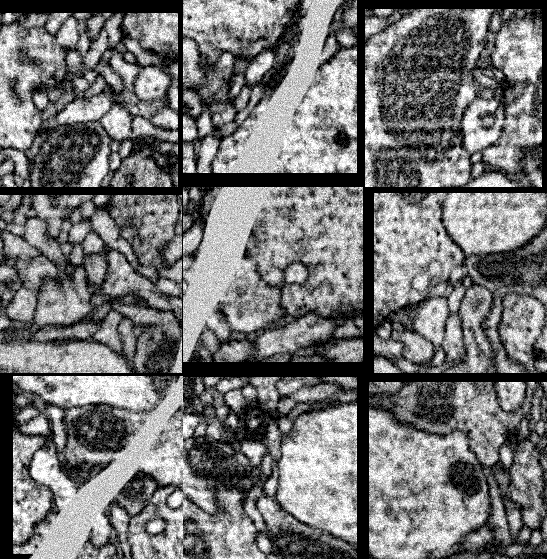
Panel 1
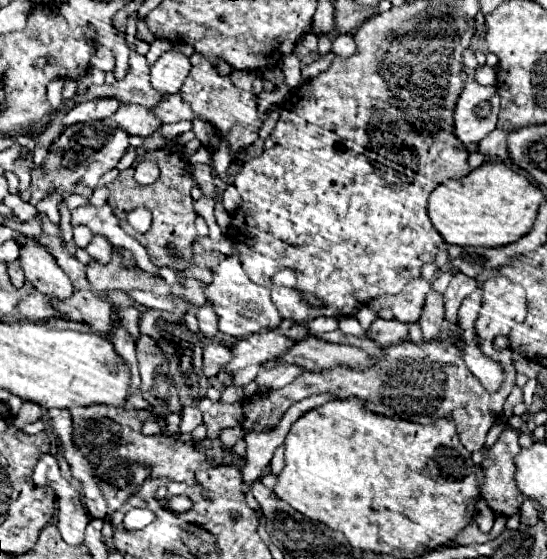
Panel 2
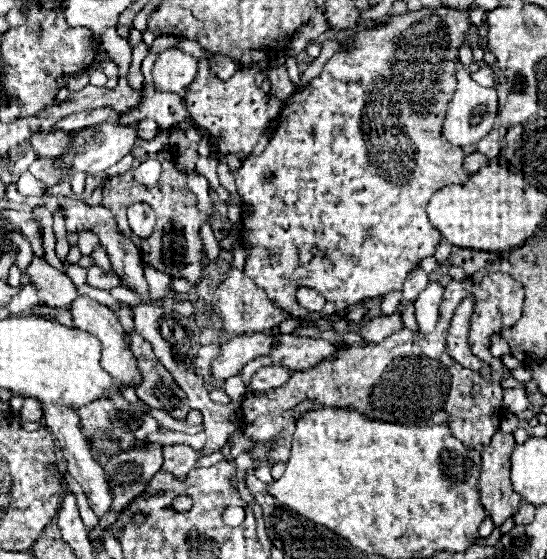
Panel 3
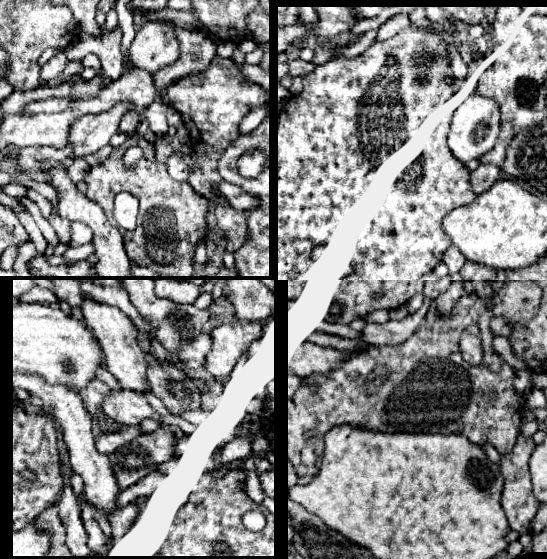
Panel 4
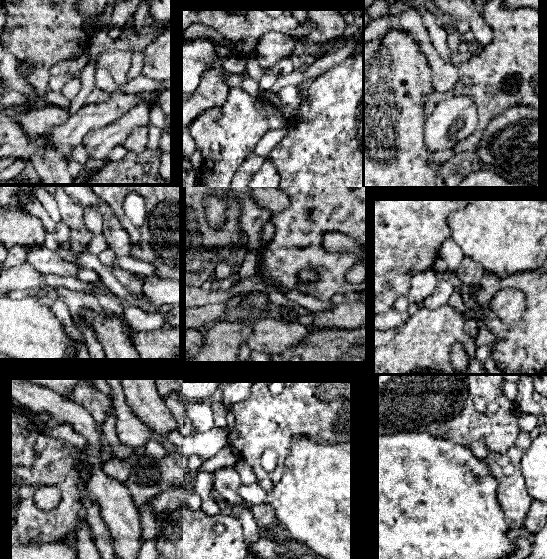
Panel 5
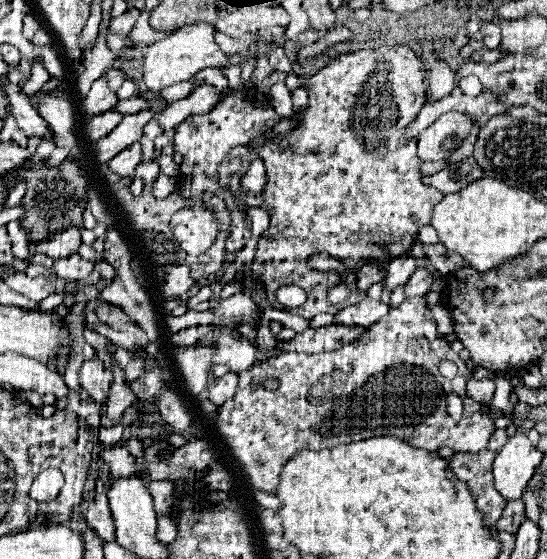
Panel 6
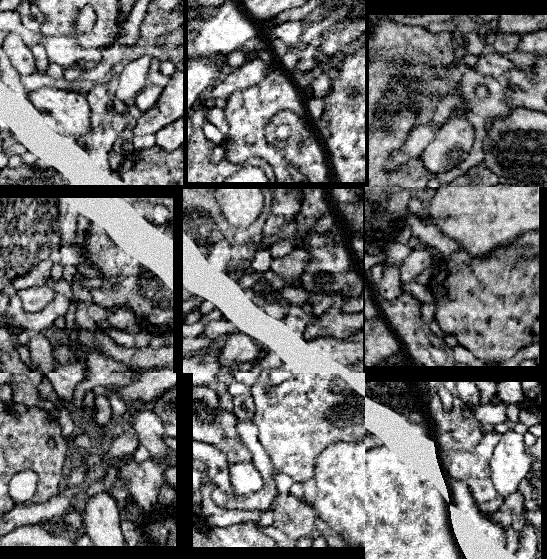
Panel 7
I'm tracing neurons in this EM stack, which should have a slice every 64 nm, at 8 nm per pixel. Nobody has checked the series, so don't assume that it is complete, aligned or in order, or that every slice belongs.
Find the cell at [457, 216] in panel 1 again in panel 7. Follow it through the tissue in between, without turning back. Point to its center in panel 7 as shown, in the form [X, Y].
[493, 204]

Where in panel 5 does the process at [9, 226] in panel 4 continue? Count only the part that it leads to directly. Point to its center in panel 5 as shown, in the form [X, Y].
[14, 227]

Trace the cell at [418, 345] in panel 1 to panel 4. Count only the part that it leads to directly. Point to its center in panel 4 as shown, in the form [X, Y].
[393, 333]

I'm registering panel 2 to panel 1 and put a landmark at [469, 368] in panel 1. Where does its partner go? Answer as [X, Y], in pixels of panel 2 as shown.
[451, 357]

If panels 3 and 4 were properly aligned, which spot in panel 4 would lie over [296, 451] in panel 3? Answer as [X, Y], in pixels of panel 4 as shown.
[322, 460]

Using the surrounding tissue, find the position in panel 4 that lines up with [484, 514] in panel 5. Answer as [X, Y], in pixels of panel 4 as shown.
[491, 516]

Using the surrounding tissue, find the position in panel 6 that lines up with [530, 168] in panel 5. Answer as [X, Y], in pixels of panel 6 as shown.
[532, 172]

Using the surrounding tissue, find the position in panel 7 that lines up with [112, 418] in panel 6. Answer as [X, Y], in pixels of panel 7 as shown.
[83, 422]

